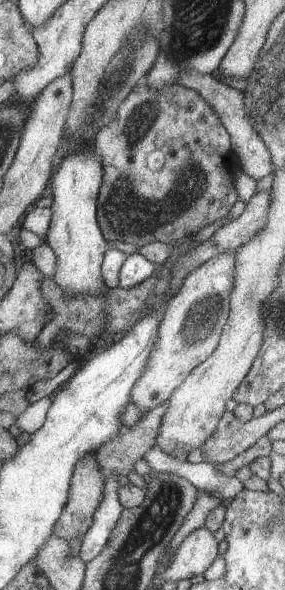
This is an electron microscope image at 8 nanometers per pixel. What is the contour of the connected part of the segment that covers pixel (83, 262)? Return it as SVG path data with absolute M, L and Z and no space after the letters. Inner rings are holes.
M93 147L87 150L75 150L75 154L68 152L52 175L52 223L46 242L51 245L57 254L57 274L55 282L65 290L69 296L77 294L103 294L107 284L103 278L103 258L109 250L109 241L103 234L102 225L99 224L99 195L103 186L104 172L103 160L97 156Z

